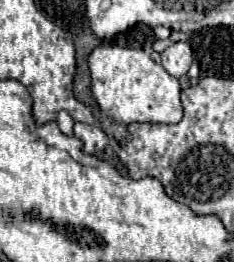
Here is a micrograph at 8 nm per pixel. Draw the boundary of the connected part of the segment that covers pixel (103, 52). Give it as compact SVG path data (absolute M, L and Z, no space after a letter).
M101 43L89 55L91 91L101 111L117 123L179 123L183 105L179 101L179 79L169 75L161 63L155 63L145 51Z

